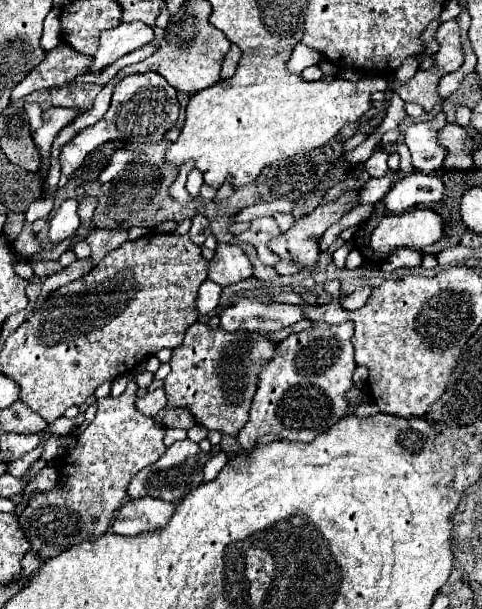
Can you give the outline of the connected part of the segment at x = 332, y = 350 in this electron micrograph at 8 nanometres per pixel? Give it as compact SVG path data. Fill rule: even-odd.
M314 322L312 328L290 334L280 342L276 358L272 358L272 362L268 362L268 366L260 372L250 420L236 436L244 450L250 452L256 446L256 440L270 432L276 432L284 440L310 442L346 416L348 400L344 394L354 386L352 374L356 368L352 330L352 322L338 326Z

